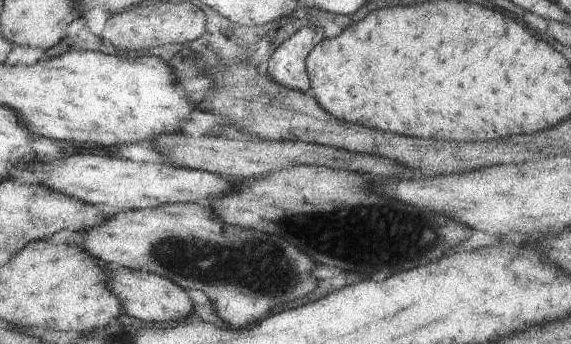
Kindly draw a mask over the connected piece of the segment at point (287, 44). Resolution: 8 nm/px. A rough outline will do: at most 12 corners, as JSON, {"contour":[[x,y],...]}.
{"contour":[[302,27],[268,59],[266,74],[280,86],[310,87],[305,59],[315,33]]}

